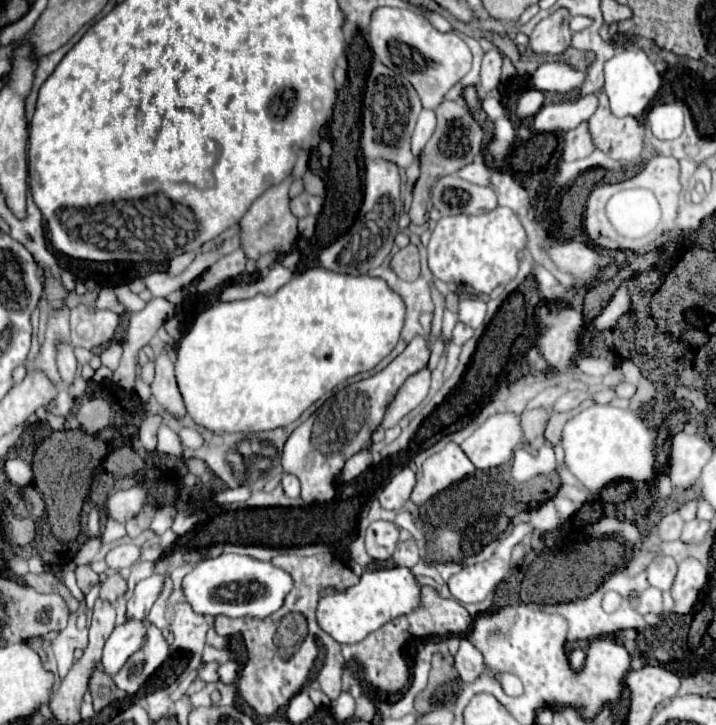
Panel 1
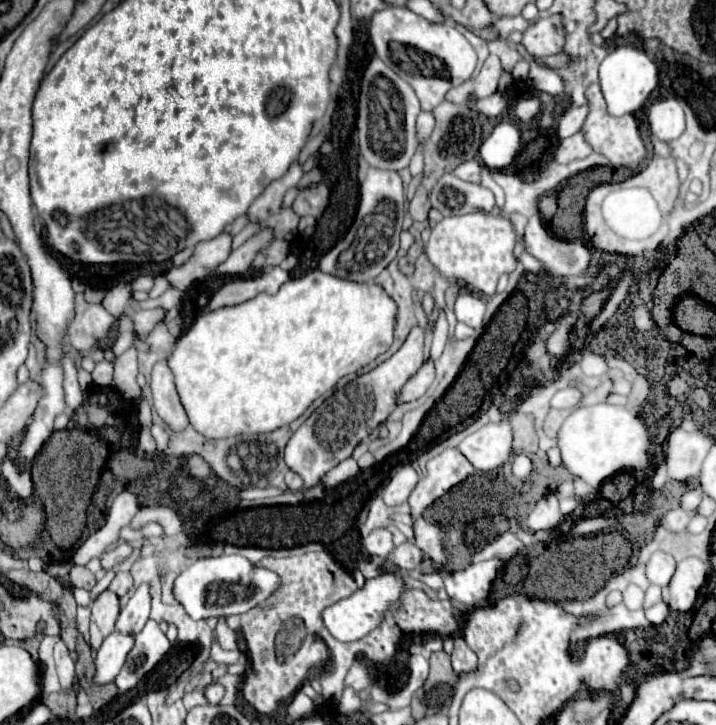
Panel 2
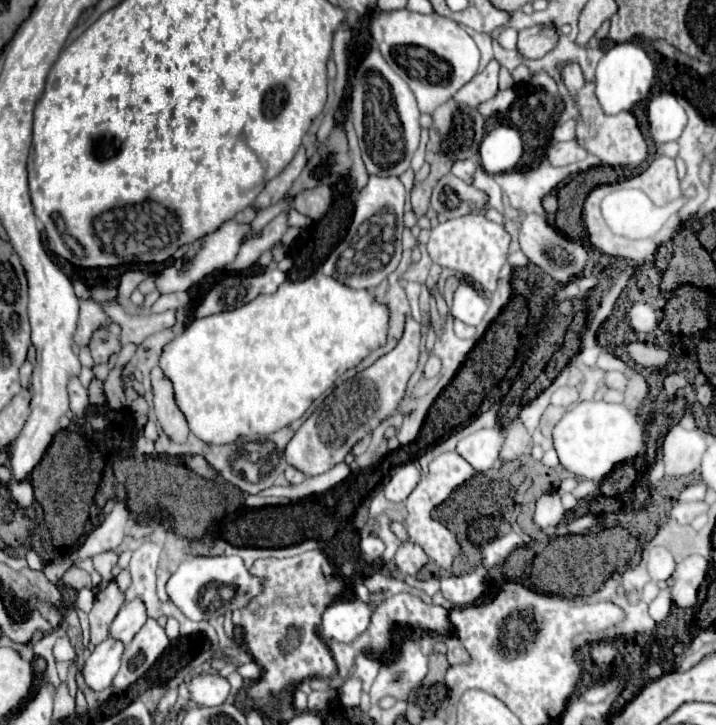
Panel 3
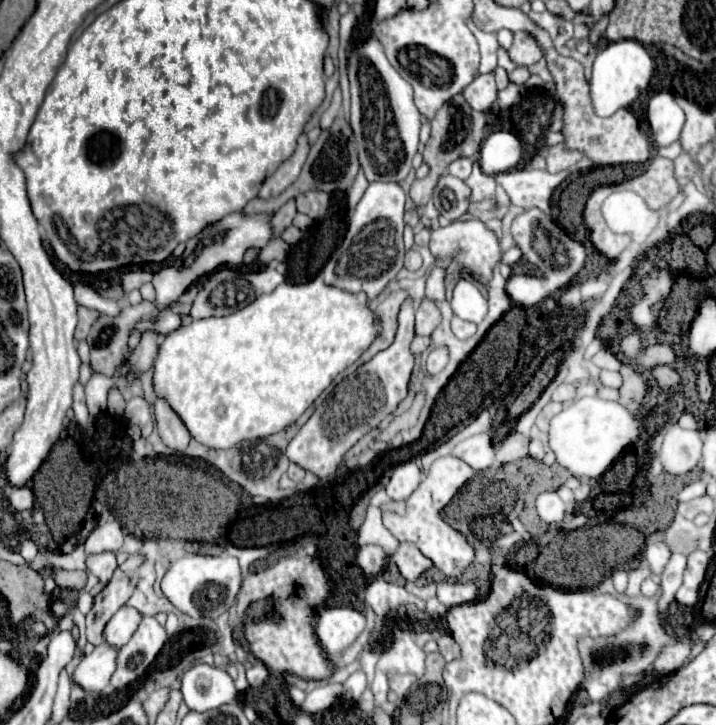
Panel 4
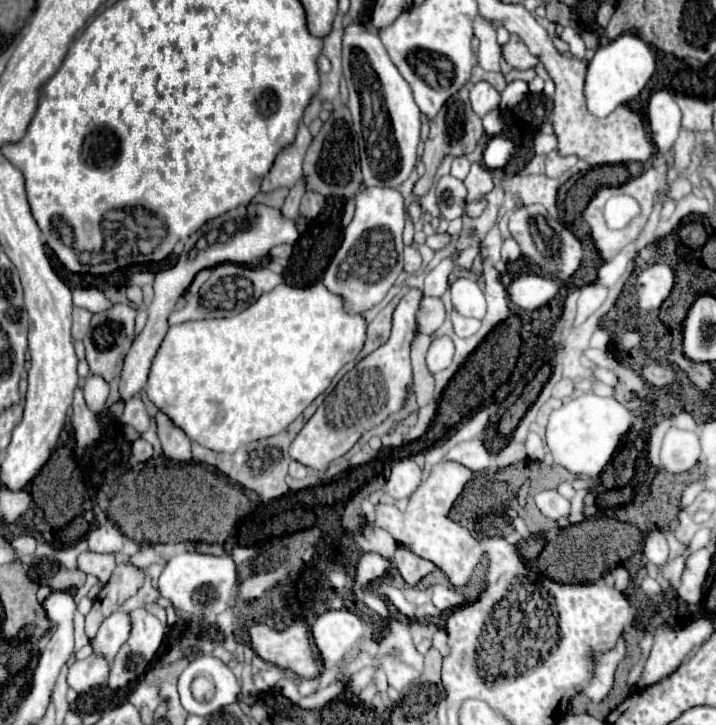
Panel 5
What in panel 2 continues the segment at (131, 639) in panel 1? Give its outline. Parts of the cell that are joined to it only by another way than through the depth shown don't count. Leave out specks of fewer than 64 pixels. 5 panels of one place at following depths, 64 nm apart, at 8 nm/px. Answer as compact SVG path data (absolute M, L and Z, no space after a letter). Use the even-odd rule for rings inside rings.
M112 632L100 646L94 658L94 684L96 686L106 686L114 682L118 676L130 648L132 648L134 636L124 636L120 632Z

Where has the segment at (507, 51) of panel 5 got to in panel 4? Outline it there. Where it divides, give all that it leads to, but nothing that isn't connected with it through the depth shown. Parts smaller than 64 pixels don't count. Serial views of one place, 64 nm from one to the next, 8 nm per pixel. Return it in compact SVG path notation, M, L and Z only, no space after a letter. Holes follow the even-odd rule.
M516 32L514 42L508 50L508 56L518 66L530 66L542 58L542 52L540 48L536 48L536 42L532 36L528 36L526 32Z

